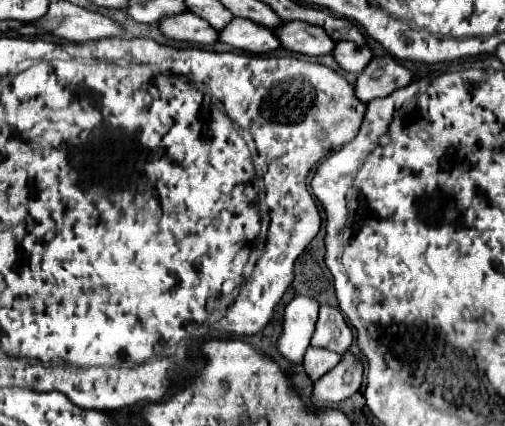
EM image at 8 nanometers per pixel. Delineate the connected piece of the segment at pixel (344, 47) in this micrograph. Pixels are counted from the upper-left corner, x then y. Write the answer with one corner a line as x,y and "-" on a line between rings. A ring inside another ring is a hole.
339,41
335,45
333,57
337,59
341,69
351,71
351,73
361,73
369,65
369,61
373,57
373,51
367,43
365,45
355,45
351,41

